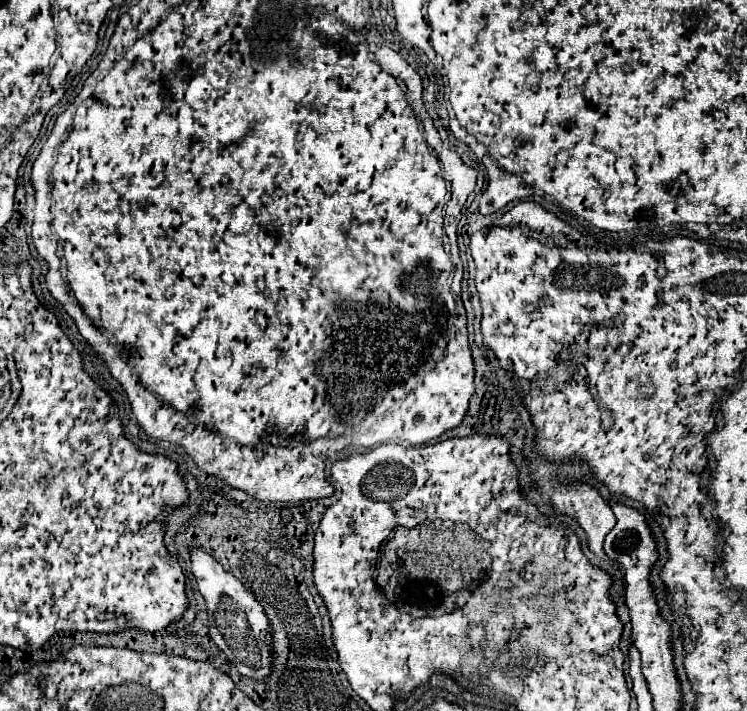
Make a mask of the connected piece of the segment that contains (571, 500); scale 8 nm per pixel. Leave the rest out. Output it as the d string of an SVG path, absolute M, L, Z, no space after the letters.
M588 485L556 487L552 493L552 503L556 513L572 517L588 539L588 549L600 557L608 559L604 553L604 537L616 525L612 509L600 499L598 491Z

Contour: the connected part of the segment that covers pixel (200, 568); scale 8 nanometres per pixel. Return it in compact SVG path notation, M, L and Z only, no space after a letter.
M200 545L190 547L190 561L198 591L206 599L210 639L244 677L262 679L270 671L270 625L262 605L254 599L254 595L244 589L244 585L234 575L224 571L224 567Z

